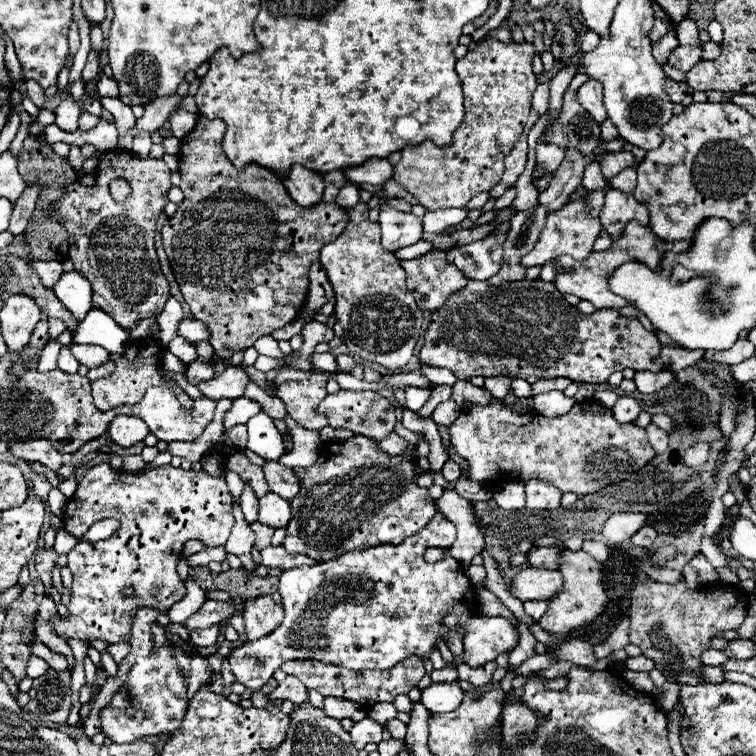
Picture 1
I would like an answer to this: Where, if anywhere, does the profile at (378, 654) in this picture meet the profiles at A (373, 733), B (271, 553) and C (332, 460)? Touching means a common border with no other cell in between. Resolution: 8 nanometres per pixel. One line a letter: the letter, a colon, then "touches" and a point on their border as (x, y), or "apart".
A: apart
B: touches (299, 565)
C: touches (378, 544)

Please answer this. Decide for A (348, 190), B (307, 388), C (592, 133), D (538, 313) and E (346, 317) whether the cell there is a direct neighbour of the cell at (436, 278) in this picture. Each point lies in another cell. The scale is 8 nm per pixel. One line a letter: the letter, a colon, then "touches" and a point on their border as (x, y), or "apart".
A: apart
B: apart
C: apart
D: touches (452, 295)
E: touches (408, 288)

